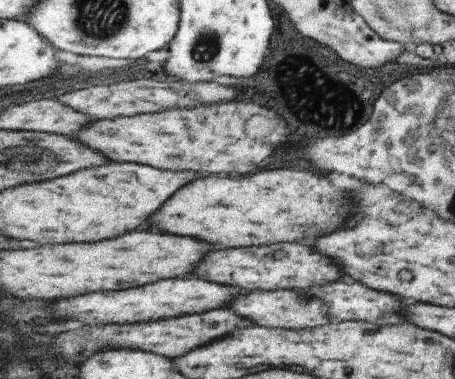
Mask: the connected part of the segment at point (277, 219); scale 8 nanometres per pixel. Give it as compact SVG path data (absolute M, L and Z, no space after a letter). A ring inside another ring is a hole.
M278 167L278 169L264 169L264 171L258 171L258 173L252 173L252 175L244 175L244 177L200 177L196 181L192 181L190 185L182 187L174 197L170 197L170 201L166 201L164 207L160 207L154 217L150 217L148 221L148 227L144 229L152 230L152 227L164 231L164 233L174 233L174 235L186 235L186 237L194 237L198 241L208 241L216 247L250 247L250 245L262 245L262 243L276 243L276 241L282 242L305 242L310 239L316 239L316 237L322 237L322 235L328 235L332 231L336 231L340 225L346 224L344 219L350 219L348 213L342 215L342 209L338 207L342 199L342 189L336 189L334 185L330 185L324 177L318 177L314 175L312 171L308 169L286 169L286 167Z

